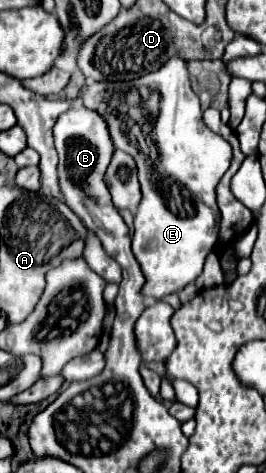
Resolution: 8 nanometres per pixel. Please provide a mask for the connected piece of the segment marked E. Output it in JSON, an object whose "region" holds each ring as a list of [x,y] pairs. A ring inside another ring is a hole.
{"region":[[[176,54],[164,64],[164,68],[146,74],[134,82],[120,82],[114,86],[92,84],[84,90],[82,104],[86,108],[102,112],[102,116],[108,120],[114,146],[128,152],[138,164],[142,202],[134,216],[132,252],[146,276],[146,284],[142,288],[144,296],[160,300],[166,294],[182,290],[186,284],[200,276],[206,256],[216,246],[216,186],[228,170],[232,158],[230,144],[208,130],[202,122],[198,96],[190,88],[186,60]],[[142,86],[148,90],[136,90]],[[144,92],[150,96],[154,94],[150,106],[144,100]],[[156,170],[164,176],[154,176]]]}

